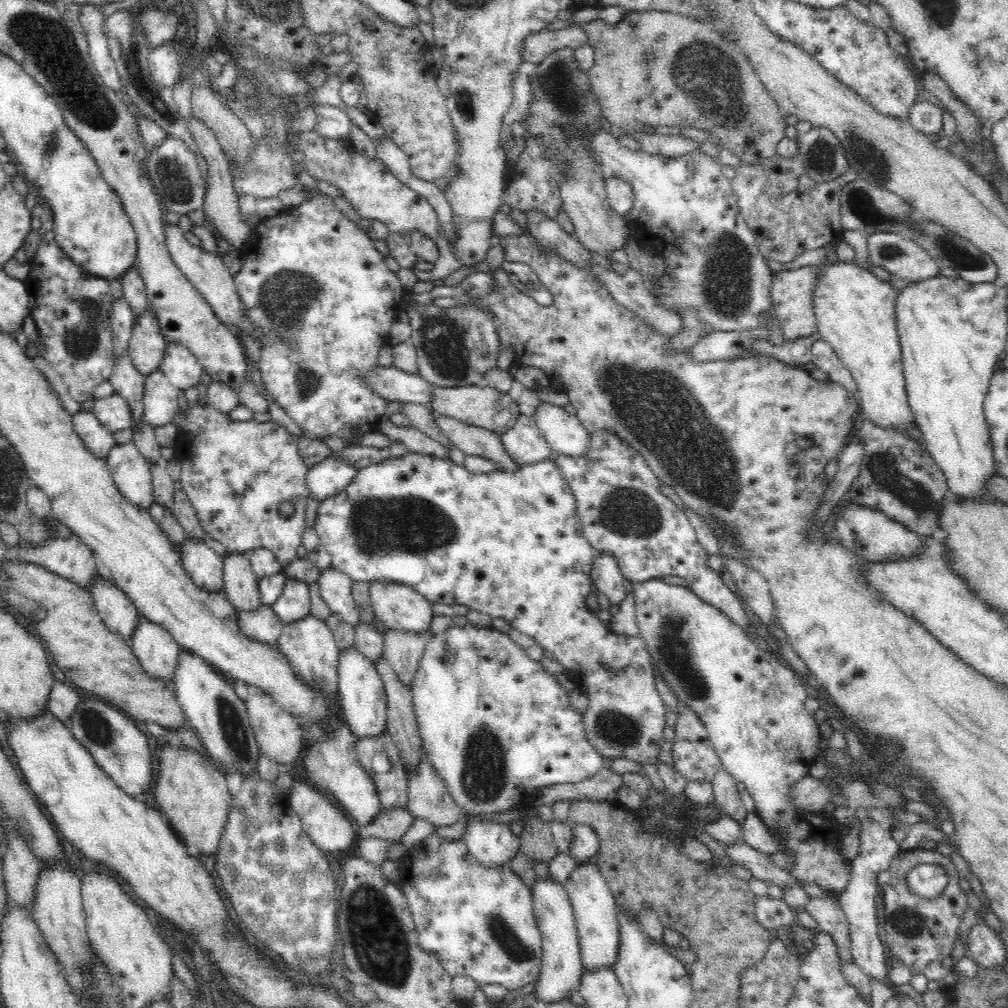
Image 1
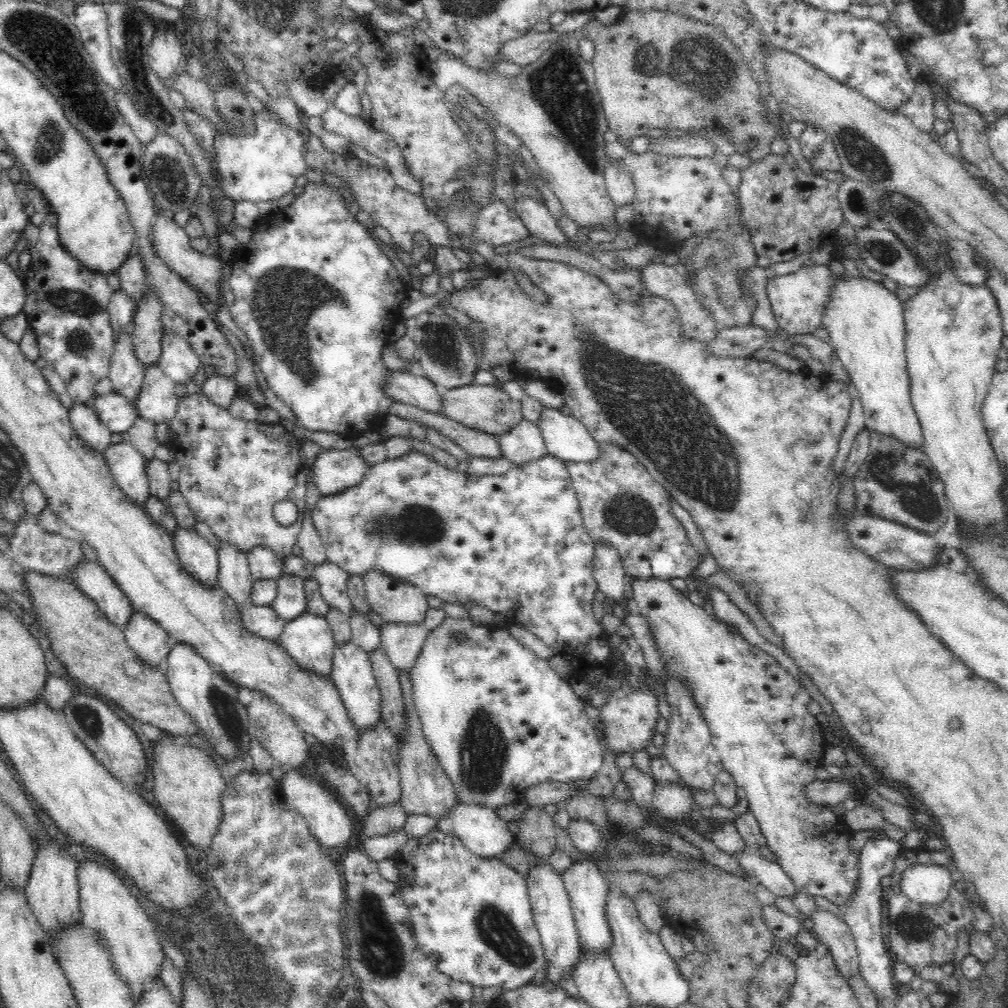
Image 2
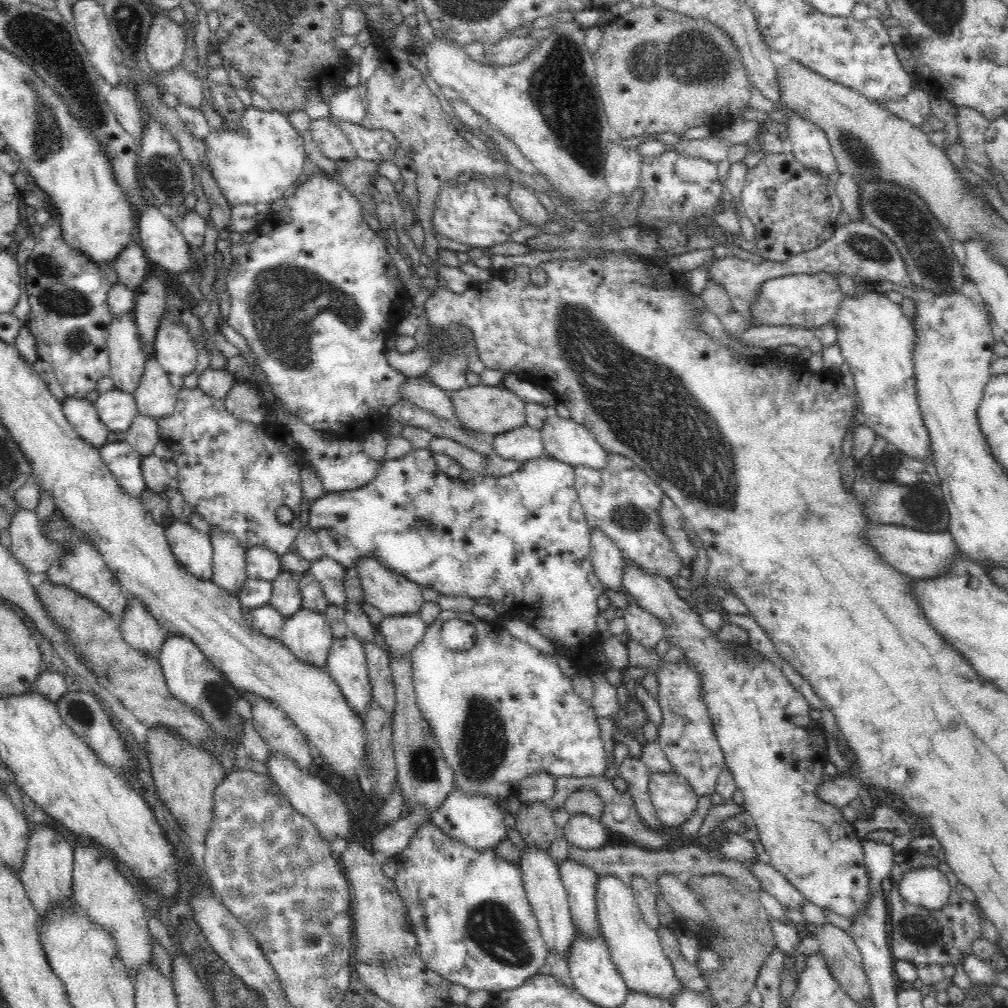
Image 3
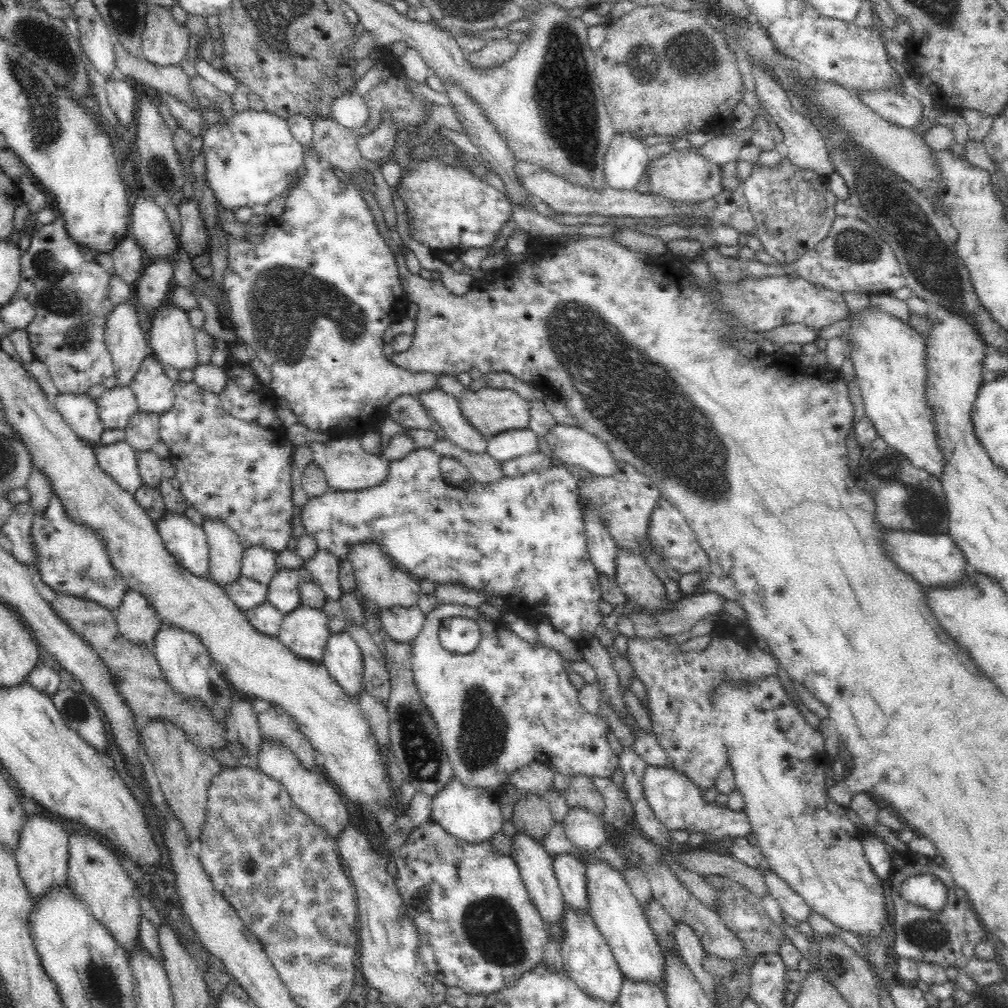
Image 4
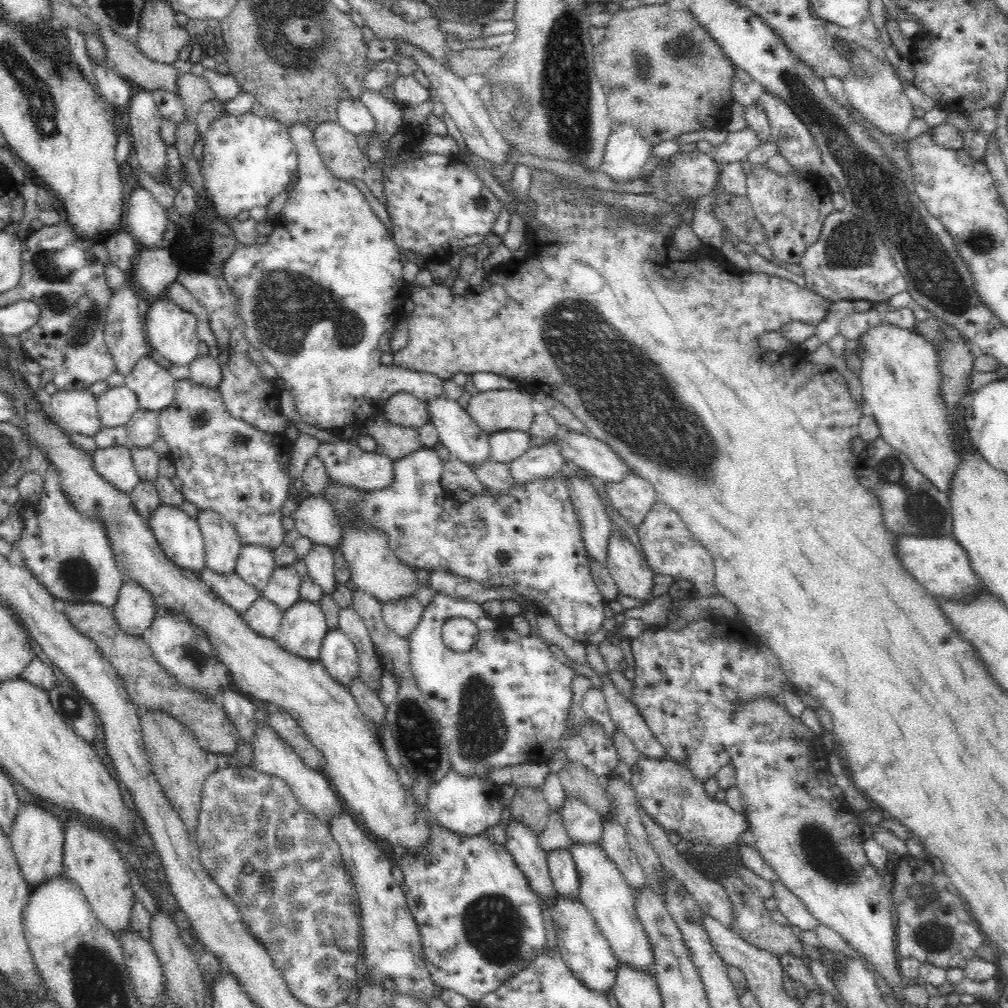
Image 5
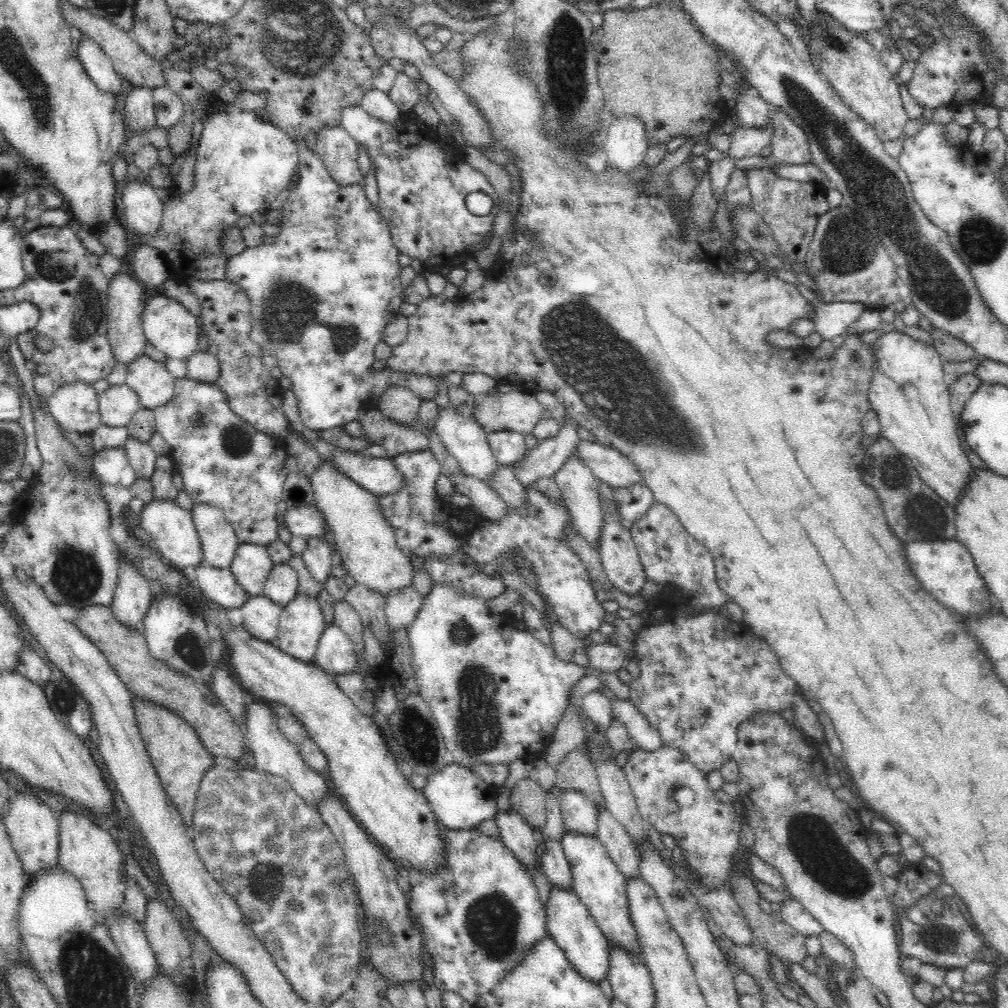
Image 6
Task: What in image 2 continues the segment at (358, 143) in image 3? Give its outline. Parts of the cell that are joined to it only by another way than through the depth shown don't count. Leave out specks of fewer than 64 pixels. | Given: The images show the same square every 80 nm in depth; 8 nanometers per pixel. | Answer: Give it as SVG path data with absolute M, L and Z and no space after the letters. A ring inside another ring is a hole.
M330 106L322 117L326 130L347 138L354 146L386 162L391 175L398 182L398 188L421 194L420 182L406 171L405 157L392 136L368 125L361 117L348 116L334 106Z

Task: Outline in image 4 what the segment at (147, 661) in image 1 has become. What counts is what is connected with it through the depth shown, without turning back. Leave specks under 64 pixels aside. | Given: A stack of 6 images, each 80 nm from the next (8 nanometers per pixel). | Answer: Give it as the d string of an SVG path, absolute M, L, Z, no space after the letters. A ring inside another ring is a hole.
M128 587L114 614L120 632L130 642L143 644L154 652L152 638L160 628L161 620L140 591Z

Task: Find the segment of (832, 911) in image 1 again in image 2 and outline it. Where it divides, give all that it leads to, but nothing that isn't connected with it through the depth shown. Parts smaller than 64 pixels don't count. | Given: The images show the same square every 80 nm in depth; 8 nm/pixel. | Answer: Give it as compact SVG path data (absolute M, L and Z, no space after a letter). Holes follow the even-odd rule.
M821 909L814 912L810 920L814 923L811 932L820 944L828 948L840 977L849 982L854 975L860 975L858 948L845 922Z

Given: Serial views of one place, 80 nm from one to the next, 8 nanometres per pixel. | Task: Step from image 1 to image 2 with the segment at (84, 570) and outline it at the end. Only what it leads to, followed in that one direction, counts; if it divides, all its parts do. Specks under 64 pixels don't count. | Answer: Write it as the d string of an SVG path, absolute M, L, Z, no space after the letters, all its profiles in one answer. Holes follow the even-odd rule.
M24 514L18 522L14 523L14 535L10 540L10 552L14 564L24 571L42 573L48 576L70 576L70 568L82 562L84 552L78 542L62 538L60 534L50 534L41 529L36 523L36 515Z

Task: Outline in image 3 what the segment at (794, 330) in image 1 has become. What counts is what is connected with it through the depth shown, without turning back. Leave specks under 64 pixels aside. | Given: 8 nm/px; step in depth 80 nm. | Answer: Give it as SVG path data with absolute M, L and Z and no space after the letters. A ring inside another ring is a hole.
M828 273L793 274L770 278L760 284L754 302L748 304L750 326L790 325L815 329L833 322L843 298L836 279Z

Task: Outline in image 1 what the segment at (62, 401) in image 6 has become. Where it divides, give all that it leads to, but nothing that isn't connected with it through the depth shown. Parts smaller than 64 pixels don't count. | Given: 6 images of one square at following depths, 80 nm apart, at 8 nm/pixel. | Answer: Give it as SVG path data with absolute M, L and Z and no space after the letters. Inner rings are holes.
M81 410L71 416L74 431L77 436L88 447L88 450L95 454L98 458L108 456L108 452L115 446L115 439L101 422L98 421L96 415L92 411Z

